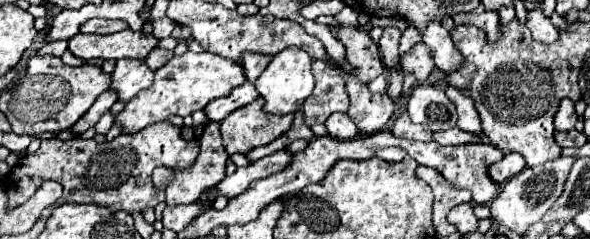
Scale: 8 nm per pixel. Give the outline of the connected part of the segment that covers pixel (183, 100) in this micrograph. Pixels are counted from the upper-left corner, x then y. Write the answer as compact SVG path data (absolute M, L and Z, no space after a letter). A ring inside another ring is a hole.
M185 53L181 57L173 57L167 65L155 71L155 81L149 89L143 89L133 97L125 109L115 117L115 123L123 125L123 133L139 133L141 129L165 121L171 115L187 117L193 111L203 109L207 103L219 97L227 97L237 85L247 81L245 69L241 63L225 61L225 57L217 57L215 53Z

